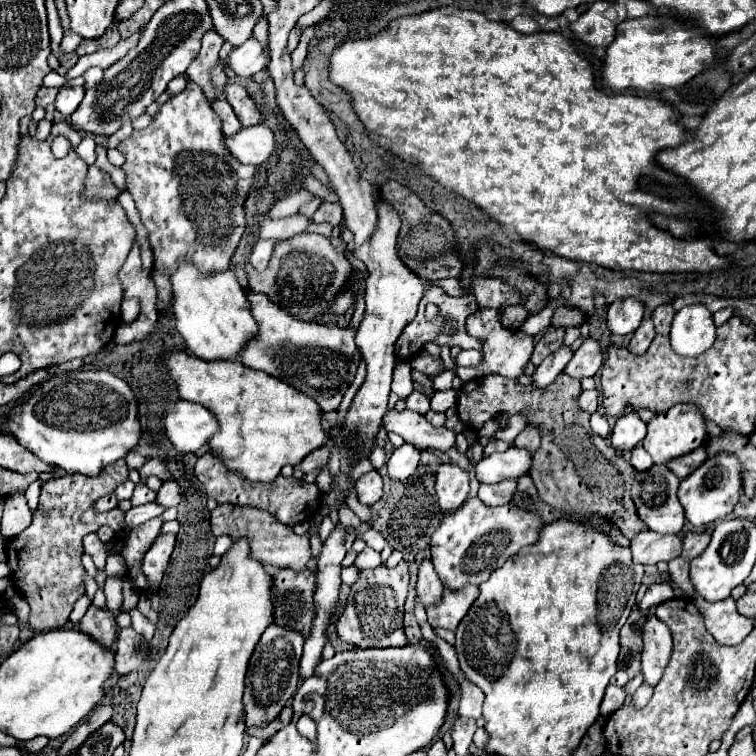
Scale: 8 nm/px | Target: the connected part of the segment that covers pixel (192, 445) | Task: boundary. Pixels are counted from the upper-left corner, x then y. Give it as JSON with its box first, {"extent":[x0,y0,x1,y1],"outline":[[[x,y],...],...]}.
{"extent":[164,400,218,452],"outline":[[[178,400],[166,412],[164,432],[178,452],[196,452],[218,432],[218,420],[202,404]]]}

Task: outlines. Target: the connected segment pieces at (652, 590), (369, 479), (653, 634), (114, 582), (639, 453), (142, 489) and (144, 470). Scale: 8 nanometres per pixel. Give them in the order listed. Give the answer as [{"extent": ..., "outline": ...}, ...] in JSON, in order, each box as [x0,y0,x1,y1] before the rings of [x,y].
[{"extent":[637,583,674,612],"outline":[[[655,583],[651,585],[643,599],[637,604],[643,612],[647,611],[652,605],[658,605],[666,600],[673,599],[674,593],[671,586],[667,583]]]},{"extent":[356,470,382,506],"outline":[[[376,470],[360,476],[356,482],[356,490],[358,490],[358,500],[364,506],[376,504],[382,498],[382,476]]]},{"extent":[642,614,672,686],"outline":[[[648,614],[648,620],[642,628],[644,650],[642,650],[642,674],[644,684],[656,686],[662,680],[664,668],[672,656],[672,636],[666,624],[662,624],[654,614]]]},{"extent":[104,576,122,612],"outline":[[[110,576],[106,578],[106,584],[104,584],[104,594],[106,594],[106,606],[112,610],[112,612],[120,612],[122,608],[122,576]]]},{"extent":[630,444,654,472],"outline":[[[638,444],[632,452],[630,452],[630,464],[638,470],[638,472],[644,472],[646,468],[650,468],[654,462],[652,462],[652,458],[650,458],[650,454]]]},{"extent":[130,482,156,506],"outline":[[[140,482],[140,484],[136,484],[136,490],[134,490],[130,502],[132,502],[132,506],[140,506],[146,502],[152,502],[154,498],[156,498],[156,492],[152,492],[144,482]]]},{"extent":[138,458,170,480],"outline":[[[152,458],[150,462],[146,462],[138,472],[140,472],[140,478],[142,478],[142,480],[146,480],[146,478],[152,476],[152,474],[156,474],[156,476],[162,478],[162,480],[170,480],[170,474],[168,474],[166,466],[164,466],[158,458]]]}]

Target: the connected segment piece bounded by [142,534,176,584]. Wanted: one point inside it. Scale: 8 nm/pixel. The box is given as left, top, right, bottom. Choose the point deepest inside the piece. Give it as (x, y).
(156, 559)

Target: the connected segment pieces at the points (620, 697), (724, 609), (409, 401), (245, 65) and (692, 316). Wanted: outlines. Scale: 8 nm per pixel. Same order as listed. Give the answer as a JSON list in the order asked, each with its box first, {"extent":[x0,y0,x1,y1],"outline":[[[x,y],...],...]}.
[{"extent":[600,684,626,718],"outline":[[[610,684],[610,686],[606,688],[604,700],[602,700],[602,704],[600,704],[600,714],[602,714],[604,718],[608,718],[612,712],[616,712],[616,710],[622,706],[624,698],[626,698],[624,690],[622,690],[620,686],[612,686],[612,684]]]},{"extent":[694,594,754,646],"outline":[[[694,594],[694,604],[704,616],[706,630],[714,636],[716,642],[722,645],[734,646],[740,644],[752,630],[754,620],[738,614],[736,602],[732,598],[720,600],[720,602],[706,602],[698,594]]]},{"extent":[406,392,430,414],"outline":[[[412,392],[406,400],[406,408],[410,408],[410,410],[416,410],[416,412],[420,412],[420,414],[426,414],[428,410],[430,410],[430,400],[422,394],[422,392]]]},{"extent":[228,38,270,78],"outline":[[[248,38],[242,46],[238,46],[230,52],[228,64],[238,76],[250,78],[270,64],[270,52],[266,48],[262,48],[262,44],[258,40]]]},{"extent":[670,304,716,356],"outline":[[[690,304],[676,312],[670,330],[672,350],[680,356],[700,356],[716,340],[712,312],[702,304]]]}]

